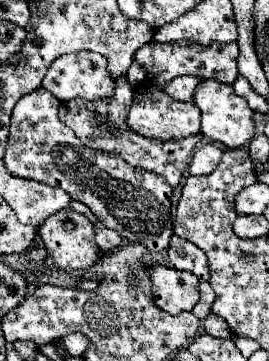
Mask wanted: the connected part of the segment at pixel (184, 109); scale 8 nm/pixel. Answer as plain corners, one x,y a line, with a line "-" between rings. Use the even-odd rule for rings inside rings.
178,40
178,42
166,42
166,44
144,44
136,54
134,62
142,66
146,72
144,82
134,86
134,104
128,114
128,124
132,130
140,132
146,138
154,140
182,140
186,136
200,134
200,112
196,104
178,102
172,96
164,92
164,86
184,74
202,76
206,80
218,80
226,84
234,84
238,78
238,44
222,44
214,42
208,46
194,44
190,40

